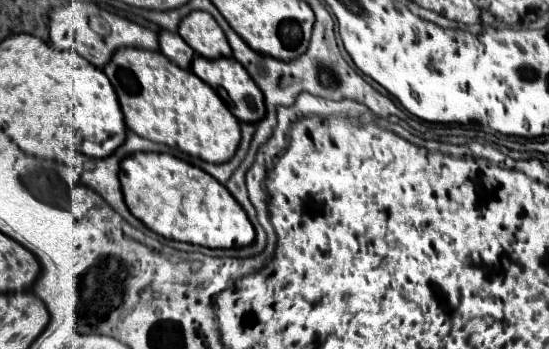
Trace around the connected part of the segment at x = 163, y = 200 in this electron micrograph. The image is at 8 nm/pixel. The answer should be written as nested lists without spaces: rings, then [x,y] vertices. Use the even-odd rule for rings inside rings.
[[[139,151],[119,163],[119,181],[129,211],[153,233],[211,249],[245,247],[255,239],[241,205],[227,193],[227,187],[209,173],[169,153]]]

